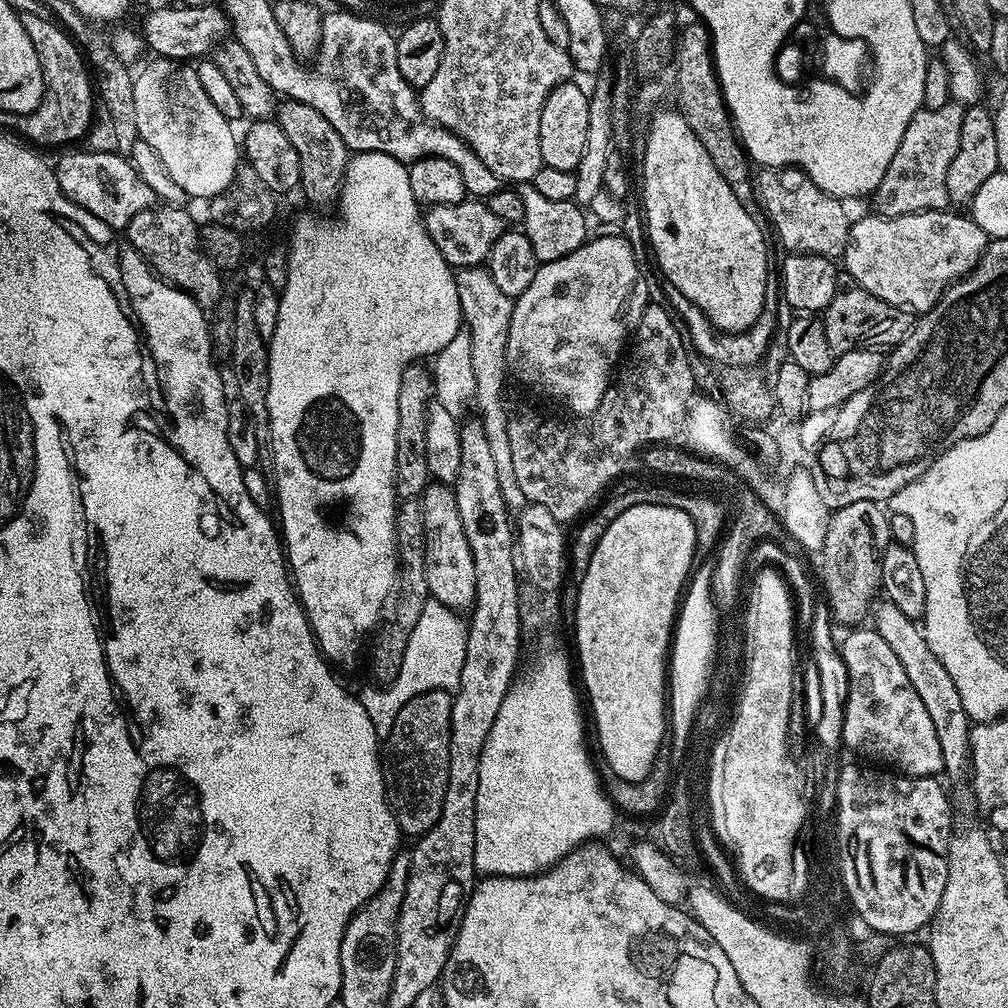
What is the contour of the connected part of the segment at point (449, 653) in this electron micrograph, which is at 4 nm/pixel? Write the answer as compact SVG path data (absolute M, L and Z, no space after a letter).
M429 599L406 642L406 654L402 654L402 666L398 670L398 674L391 682L385 683L383 686L376 686L380 688L359 689L360 701L362 706L366 706L366 714L370 714L370 722L374 722L377 737L387 738L394 726L394 718L398 718L398 710L402 710L402 706L406 706L406 702L410 702L410 698L414 698L426 690L438 690L439 688L443 688L445 692L455 693L462 678L462 662L466 662L466 638L468 637L465 617L460 616L463 615L458 614L457 609L448 608L437 600Z

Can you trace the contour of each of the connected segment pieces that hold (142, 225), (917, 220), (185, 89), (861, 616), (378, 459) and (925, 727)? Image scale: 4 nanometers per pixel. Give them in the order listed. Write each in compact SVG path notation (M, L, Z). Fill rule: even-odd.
M153 206L134 214L126 229L126 239L134 250L152 267L162 280L182 289L198 302L198 306L211 310L224 292L222 273L212 265L200 244L200 224L184 206Z
M959 211L915 212L909 216L871 214L872 216L864 216L861 220L853 219L842 257L845 270L852 275L849 277L855 283L870 290L870 294L882 298L882 302L890 302L890 306L903 308L912 314L929 312L951 284L971 272L990 243L990 237L983 232L982 227L971 220L969 215L959 216L956 212Z
M152 58L140 73L135 73L132 85L137 137L154 146L184 193L207 202L228 189L242 167L238 132L202 90L195 67L188 62Z
M875 500L850 502L850 506L842 506L829 515L825 544L818 553L818 559L824 563L823 595L837 625L863 625L869 619L877 599L880 588L880 554L882 545L890 536L889 513L880 508L883 507Z
M377 152L355 153L355 155L349 159L348 165L346 166L344 184L340 188L338 209L339 208L340 216L334 217L333 220L327 220L327 218L324 217L327 215L324 214L312 214L316 216L300 216L292 224L292 245L288 244L286 248L288 252L289 273L287 275L285 288L278 292L280 298L280 305L278 306L278 326L274 326L272 339L267 341L268 361L270 362L270 390L266 394L268 425L272 431L272 466L274 469L274 477L276 476L276 482L274 478L274 500L277 505L280 503L278 528L282 533L283 547L286 549L286 563L294 581L296 594L300 597L300 604L304 607L304 614L308 618L308 625L312 628L312 635L316 637L316 647L323 652L324 659L333 665L344 664L347 660L355 658L356 651L359 650L360 643L364 640L364 635L366 635L368 631L371 633L373 629L381 623L380 611L383 610L384 603L387 602L388 595L391 594L392 587L396 584L396 572L398 573L398 549L396 547L396 510L398 507L398 497L396 494L396 439L398 438L398 386L402 382L402 374L406 371L409 364L423 361L425 359L423 356L428 356L427 358L435 357L436 353L442 350L442 346L448 345L450 341L453 340L454 334L458 334L462 330L460 303L458 302L458 290L456 289L456 272L452 265L446 262L446 258L442 258L442 253L438 250L438 246L434 246L434 238L430 238L430 234L426 230L421 205L416 203L414 190L410 190L410 174L402 161L390 158L386 154L378 154Z
M860 626L849 632L852 633L842 640L848 671L843 747L860 756L869 756L872 759L869 761L891 766L905 776L939 777L944 771L942 746L938 746L934 722L930 722L930 713L922 706L922 698L910 686L898 654L871 627Z

